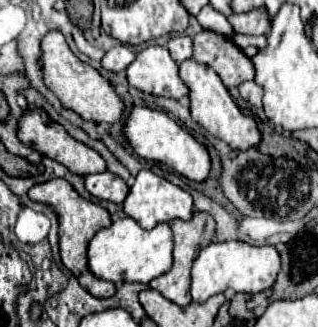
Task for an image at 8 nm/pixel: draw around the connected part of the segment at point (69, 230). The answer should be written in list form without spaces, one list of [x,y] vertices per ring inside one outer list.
[[[50,179],[46,183],[38,183],[28,191],[28,197],[54,207],[58,221],[60,221],[60,257],[62,257],[62,263],[76,275],[80,285],[94,297],[112,297],[116,293],[116,285],[112,281],[104,281],[104,279],[98,279],[96,275],[92,275],[92,271],[88,269],[88,263],[86,263],[86,245],[94,237],[96,231],[110,227],[110,223],[112,223],[110,213],[104,207],[100,207],[98,203],[80,197],[66,179]]]

